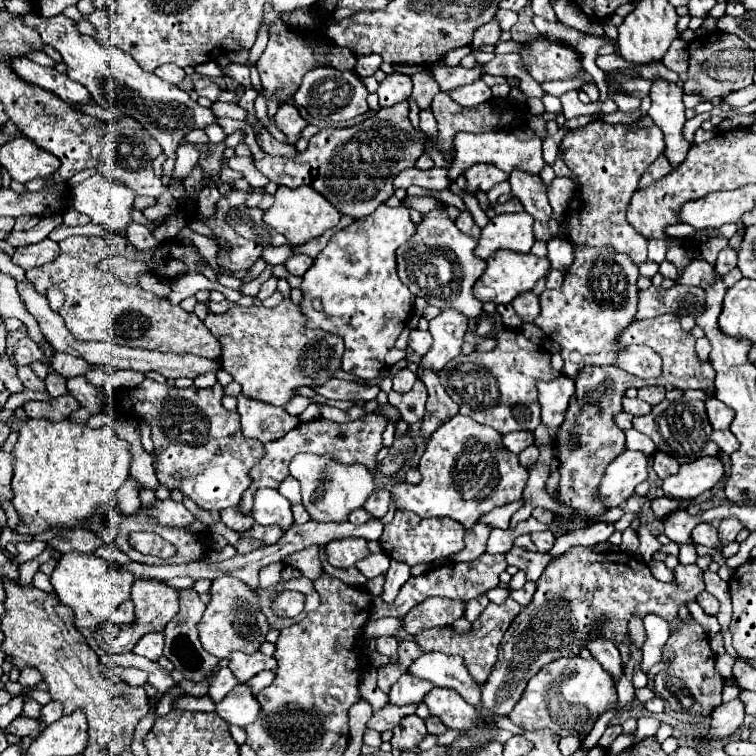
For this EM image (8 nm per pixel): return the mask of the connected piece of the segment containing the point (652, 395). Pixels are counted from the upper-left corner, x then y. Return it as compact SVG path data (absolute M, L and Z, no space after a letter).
M645 386L645 388L641 388L639 390L639 398L641 400L645 400L647 404L651 404L651 406L655 406L655 404L659 404L661 400L665 400L665 386Z

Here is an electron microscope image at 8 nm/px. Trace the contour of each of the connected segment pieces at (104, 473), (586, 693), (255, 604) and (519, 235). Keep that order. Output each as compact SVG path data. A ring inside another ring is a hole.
M25 420L21 424L19 440L13 448L15 456L15 474L13 474L13 506L19 514L19 524L13 532L17 534L41 534L51 530L53 526L75 528L83 520L95 514L101 504L115 506L117 490L129 478L131 452L129 442L121 440L111 426L103 426L99 430L91 430L85 424L71 424L69 420L61 420L57 424L47 420Z
M559 658L547 666L543 666L525 688L521 700L509 712L509 720L525 730L549 728L559 736L579 736L583 738L583 728L591 728L591 724L615 704L617 694L613 686L613 678L595 662L595 658L583 660L575 658Z
M221 576L213 580L211 602L207 604L207 610L197 624L197 630L201 644L209 654L217 658L229 658L229 654L235 650L241 650L245 654L257 652L261 642L265 640L265 634L269 632L269 624L267 616L261 612L257 590L247 586L239 578Z
M527 212L517 214L499 214L489 220L483 228L481 238L475 246L475 254L481 260L487 260L497 250L529 252L533 246L533 218Z

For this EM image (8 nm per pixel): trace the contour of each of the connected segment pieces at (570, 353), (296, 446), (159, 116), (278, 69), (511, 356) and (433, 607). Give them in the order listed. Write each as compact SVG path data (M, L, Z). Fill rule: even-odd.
M579 248L575 250L575 262L573 266L565 272L565 282L557 290L545 290L539 300L541 300L541 314L535 324L545 332L547 338L557 342L561 346L559 354L565 360L563 374L569 378L575 378L577 372L585 366L619 366L627 370L633 376L653 380L661 374L661 358L655 350L647 346L627 346L625 350L615 350L617 336L635 320L637 314L637 298L639 298L639 288L637 288L637 266L627 258L625 254L619 254L611 248Z
M367 414L365 418L359 418L359 420L353 420L353 422L345 422L345 424L337 424L333 420L317 418L317 420L311 420L311 422L301 422L299 426L295 426L291 432L287 432L279 440L267 442L263 458L249 472L251 486L243 494L243 500L239 504L239 512L243 516L251 516L255 490L259 490L259 488L279 488L279 484L289 476L291 460L299 452L311 452L311 454L317 454L317 456L329 456L329 458L333 458L339 464L361 464L369 472L375 472L377 470L377 452L383 448L385 426L387 426L387 420L383 416L379 416L379 414Z
M25 14L25 16L23 16L23 22L25 22L27 26L31 26L31 28L37 28L37 32L41 34L41 40L43 40L45 44L53 46L53 48L61 54L63 62L67 64L67 70L69 70L67 74L69 74L69 78L73 78L75 82L83 84L83 86L89 90L91 98L93 98L97 104L101 104L103 108L113 108L113 106L115 106L119 112L123 112L123 114L127 114L127 116L133 116L137 122L141 122L141 124L149 130L149 134L161 144L161 148L163 148L163 152L165 152L165 156L167 156L167 162L163 164L163 174L171 174L171 172L173 172L173 166L175 166L175 150L177 150L177 144L185 138L185 134L189 134L193 128L205 128L205 126L217 122L217 116L215 116L215 112L213 112L211 108L199 106L199 104L197 104L185 90L181 90L179 86L167 84L165 80L157 78L155 74L141 70L141 66L139 66L127 52L123 52L123 50L119 50L119 48L103 46L103 44L99 44L97 40L93 40L91 36L83 36L83 34L75 28L75 22L73 22L71 18L67 18L67 16L63 16L63 14L59 14L59 16L55 16L55 18L39 18L37 14Z
M277 20L271 28L269 28L269 44L263 52L263 56L257 60L257 70L261 76L261 84L263 84L263 96L275 96L279 102L287 102L289 96L295 94L295 90L299 88L299 82L303 78L303 74L315 66L321 64L329 64L333 68L341 68L341 70L351 70L357 62L357 56L347 50L347 48L339 48L335 50L335 54L315 54L301 38L295 36L295 32L283 22Z
M505 328L505 332L497 336L497 346L493 350L459 354L459 358L453 358L451 366L439 374L439 380L453 402L461 406L459 412L463 416L471 416L473 420L499 430L499 434L535 430L541 422L535 380L555 378L549 358L551 354L543 346L529 342L521 330Z
M427 598L427 602L421 602L403 616L403 626L411 636L415 636L421 630L433 626L453 624L457 618L463 616L463 610L463 602L451 602L447 598Z

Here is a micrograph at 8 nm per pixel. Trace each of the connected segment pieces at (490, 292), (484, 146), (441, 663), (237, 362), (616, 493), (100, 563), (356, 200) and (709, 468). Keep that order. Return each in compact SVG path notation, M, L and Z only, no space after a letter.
M495 254L487 262L483 278L475 284L475 298L481 302L511 302L549 272L549 260L533 254Z
M499 130L499 132L481 132L481 134L469 134L469 132L457 132L453 138L453 150L455 150L455 158L451 162L451 168L448 170L450 180L455 180L457 176L461 176L469 166L473 166L475 162L489 162L495 164L497 168L505 170L507 174L511 174L511 170L515 170L515 166L519 166L521 170L539 174L543 168L543 156L541 156L541 138L533 136L529 140L517 140L513 136L513 132L507 130Z
M439 652L424 653L407 668L407 674L429 680L435 686L453 688L471 706L481 706L481 690L473 678L469 678L469 672L459 656L447 656Z
M283 300L275 308L235 306L225 314L209 314L205 326L221 342L221 366L241 384L243 394L273 406L285 406L301 386L321 386L341 370L343 340L325 332L305 328L307 318L291 300Z
M627 450L607 468L607 474L599 486L599 496L605 506L619 506L633 494L635 486L645 480L649 480L647 456L643 452Z
M67 552L57 562L51 574L51 584L59 600L73 610L77 628L97 628L111 618L119 604L129 600L133 574L129 570L123 570L123 566L107 562L101 556L85 552Z
M409 100L399 102L393 108L381 108L375 116L363 120L361 124L349 126L349 128L323 128L319 130L311 140L305 152L301 152L295 158L283 158L283 156L265 156L263 160L255 162L255 166L279 186L299 188L303 184L309 184L313 190L323 194L341 214L347 214L355 220L369 216L375 212L377 206L381 206L393 192L393 178L409 168L415 166L413 162L423 154L423 148L413 148L413 126L409 120Z
M703 456L691 464L683 464L675 476L663 480L663 492L675 500L693 500L713 488L723 478L723 464L717 456Z

